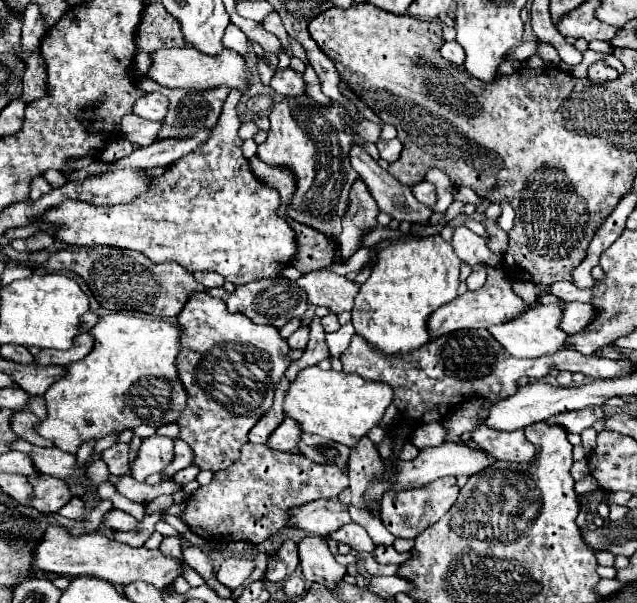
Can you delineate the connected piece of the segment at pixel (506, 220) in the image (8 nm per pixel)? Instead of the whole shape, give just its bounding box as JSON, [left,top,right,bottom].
[497,202,513,232]

